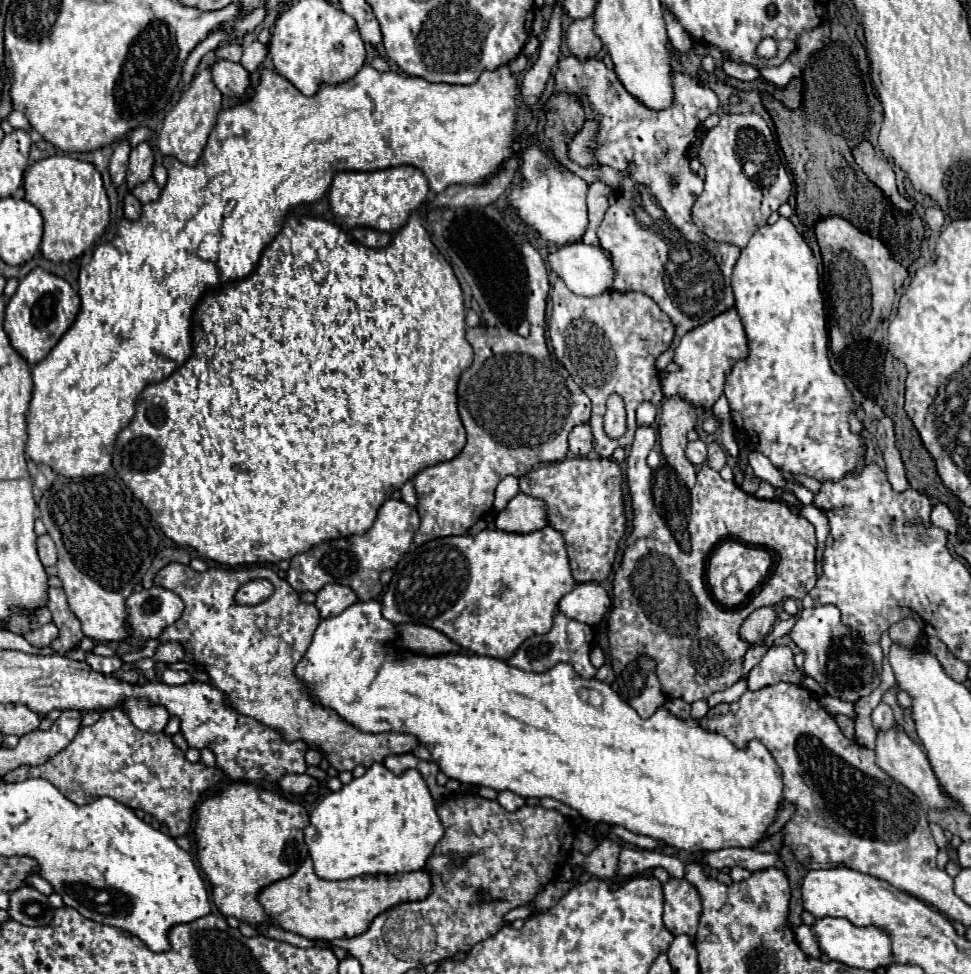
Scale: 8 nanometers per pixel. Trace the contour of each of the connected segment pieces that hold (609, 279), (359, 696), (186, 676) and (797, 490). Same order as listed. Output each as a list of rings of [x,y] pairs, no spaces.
[[[570,243],[550,253],[550,267],[576,295],[602,295],[612,289],[616,269],[602,247]]]
[[[360,601],[350,605],[346,611],[334,617],[326,617],[320,621],[318,629],[314,631],[312,643],[302,657],[302,661],[296,667],[296,675],[306,681],[310,687],[316,703],[322,703],[324,707],[336,709],[340,717],[344,717],[354,727],[366,731],[366,733],[382,733],[382,731],[396,731],[396,733],[410,733],[416,735],[420,743],[428,747],[434,761],[438,763],[440,771],[460,783],[470,785],[484,785],[492,787],[496,791],[512,791],[520,797],[552,797],[572,809],[576,809],[584,819],[592,823],[610,823],[610,825],[622,825],[632,833],[652,837],[656,841],[662,841],[670,847],[684,849],[688,853],[708,853],[708,851],[720,851],[726,847],[754,847],[764,837],[768,837],[770,825],[776,821],[778,807],[782,803],[782,769],[770,755],[770,751],[760,741],[750,741],[744,749],[736,747],[730,739],[726,739],[720,733],[708,731],[700,727],[696,719],[680,719],[672,715],[666,707],[658,707],[656,713],[648,719],[642,719],[626,701],[618,697],[618,693],[604,681],[584,679],[580,677],[572,665],[558,663],[546,673],[528,673],[518,667],[510,667],[502,659],[494,657],[482,657],[482,655],[438,655],[438,657],[422,657],[422,655],[396,655],[396,651],[390,647],[392,639],[396,637],[396,629],[390,621],[386,621],[380,613],[378,601]]]
[[[166,669],[164,673],[162,673],[162,681],[164,683],[168,683],[168,685],[182,685],[182,683],[192,683],[194,681],[194,677],[192,677],[192,673],[188,673],[188,671],[176,671],[176,669]]]
[[[787,480],[788,487],[792,489],[795,496],[803,503],[804,505],[812,505],[814,501],[814,494],[804,487],[803,485],[796,485],[794,482]]]

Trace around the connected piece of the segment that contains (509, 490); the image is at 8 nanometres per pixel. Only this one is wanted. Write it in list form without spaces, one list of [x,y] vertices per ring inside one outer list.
[[[504,477],[500,483],[498,483],[498,487],[496,487],[496,501],[494,501],[494,507],[496,507],[496,511],[502,511],[504,507],[506,507],[506,503],[514,497],[514,495],[518,495],[520,493],[520,489],[518,489],[518,479],[516,477]]]

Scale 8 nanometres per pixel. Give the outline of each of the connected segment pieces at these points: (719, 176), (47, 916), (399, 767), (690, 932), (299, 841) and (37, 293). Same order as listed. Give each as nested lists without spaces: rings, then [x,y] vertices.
[[[756,113],[722,115],[718,127],[710,129],[702,141],[700,163],[706,169],[706,185],[692,207],[692,219],[714,241],[746,247],[754,231],[790,197],[792,183],[778,155],[776,139]]]
[[[22,887],[10,893],[10,907],[8,915],[10,919],[22,923],[22,925],[32,925],[32,927],[44,927],[50,925],[54,919],[54,907],[50,905],[48,897],[36,891],[34,887]]]
[[[404,753],[404,755],[390,755],[390,757],[386,757],[386,759],[384,759],[384,765],[386,765],[392,773],[400,775],[402,771],[406,771],[406,769],[410,769],[410,767],[420,769],[420,759],[418,759],[418,757],[414,757],[412,753]]]
[[[670,877],[664,885],[664,925],[672,935],[694,937],[702,913],[702,899],[692,883]]]
[[[228,785],[222,793],[206,799],[198,809],[198,863],[212,883],[212,899],[222,915],[232,915],[238,921],[250,923],[256,931],[262,925],[272,925],[264,907],[258,901],[258,895],[264,887],[290,877],[300,863],[308,857],[308,847],[304,843],[304,827],[308,825],[308,813],[298,803],[292,803],[280,797],[274,791],[264,791],[254,785]]]
[[[32,269],[18,285],[14,297],[6,305],[4,331],[10,337],[12,347],[30,363],[36,365],[42,361],[50,349],[60,341],[60,337],[74,323],[80,309],[80,297],[70,287],[68,281],[56,277],[44,269]]]

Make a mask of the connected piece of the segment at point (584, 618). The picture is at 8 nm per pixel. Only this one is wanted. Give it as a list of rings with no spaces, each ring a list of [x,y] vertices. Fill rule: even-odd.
[[[578,583],[560,599],[558,609],[570,619],[586,625],[596,625],[610,611],[610,597],[596,583]]]

